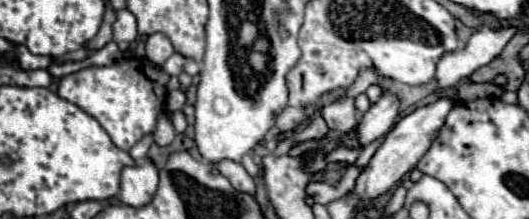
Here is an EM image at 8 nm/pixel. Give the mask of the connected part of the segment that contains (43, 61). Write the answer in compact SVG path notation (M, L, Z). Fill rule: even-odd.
M16 45L16 57L18 57L18 61L20 61L20 67L22 69L48 69L54 61L52 61L52 57L40 57L40 55L34 55L34 53L30 53L24 45Z

